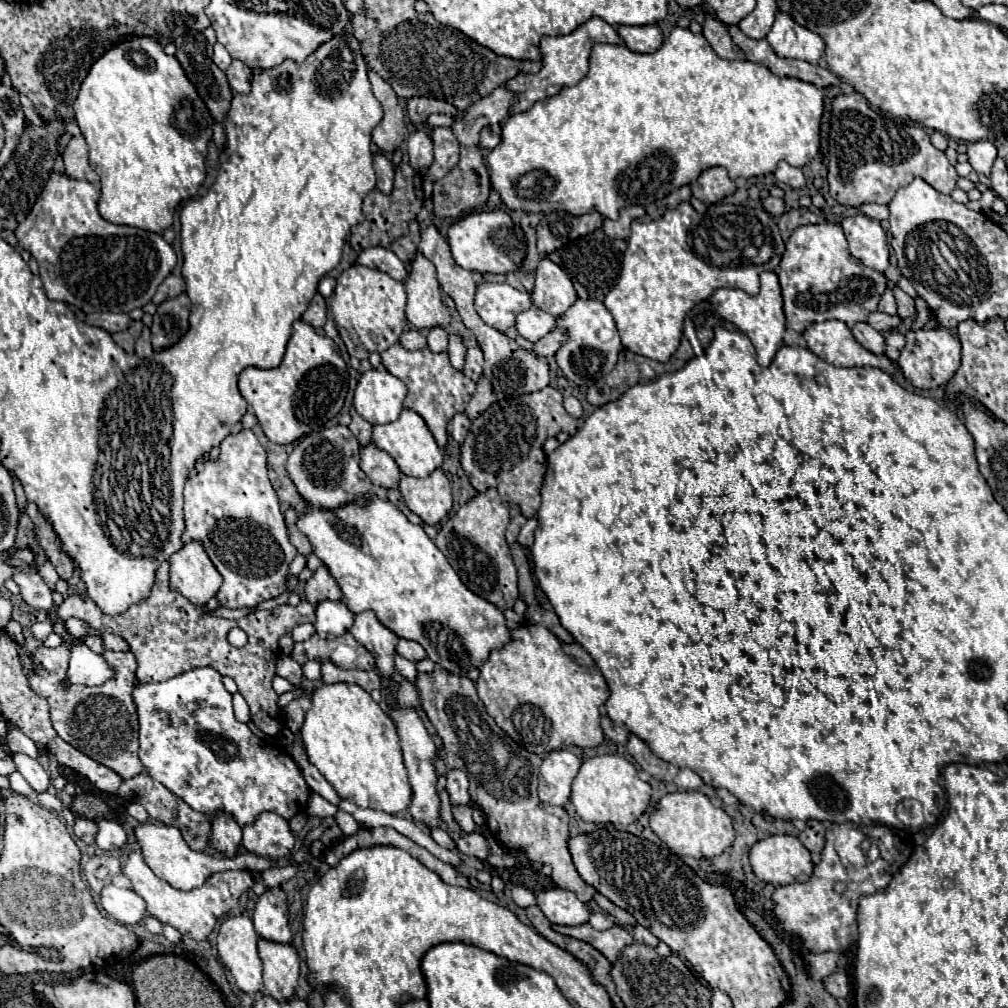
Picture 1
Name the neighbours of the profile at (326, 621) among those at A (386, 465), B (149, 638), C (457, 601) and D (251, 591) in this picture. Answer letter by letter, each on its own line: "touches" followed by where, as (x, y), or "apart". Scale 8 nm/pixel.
A: apart
B: touches (314, 614)
C: touches (347, 608)
D: apart

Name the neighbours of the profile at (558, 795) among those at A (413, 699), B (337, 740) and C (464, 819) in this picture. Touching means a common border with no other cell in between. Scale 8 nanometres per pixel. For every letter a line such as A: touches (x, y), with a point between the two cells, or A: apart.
A: apart
B: apart
C: apart

